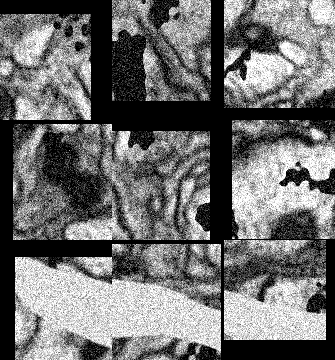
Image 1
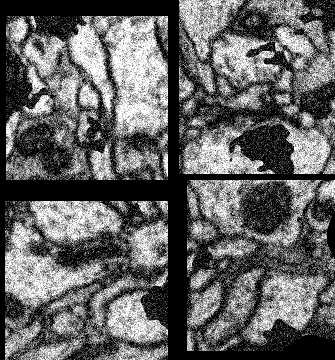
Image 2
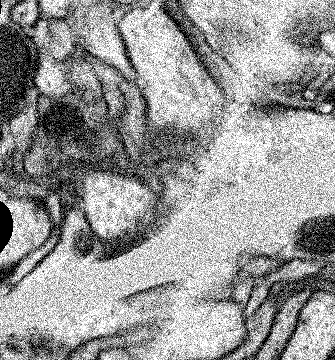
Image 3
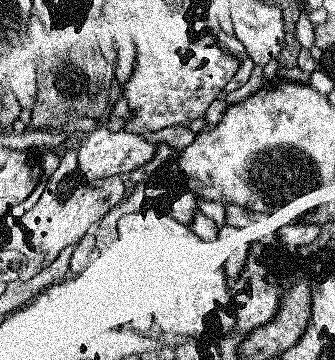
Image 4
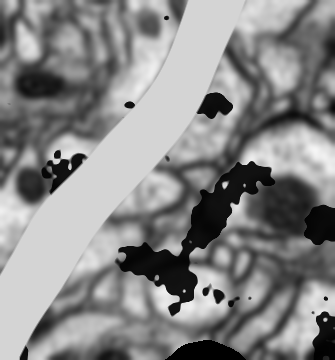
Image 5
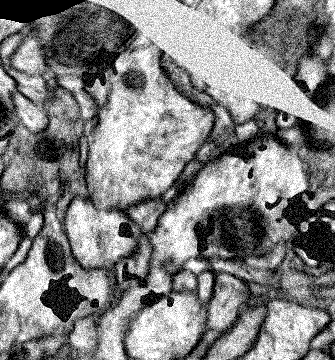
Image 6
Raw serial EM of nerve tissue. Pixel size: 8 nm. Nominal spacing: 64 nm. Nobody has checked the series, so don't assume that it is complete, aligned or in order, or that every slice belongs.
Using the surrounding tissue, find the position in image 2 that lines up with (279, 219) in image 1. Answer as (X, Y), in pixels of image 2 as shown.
(261, 190)

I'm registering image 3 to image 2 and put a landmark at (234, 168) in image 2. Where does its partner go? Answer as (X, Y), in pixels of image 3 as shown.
(269, 153)

